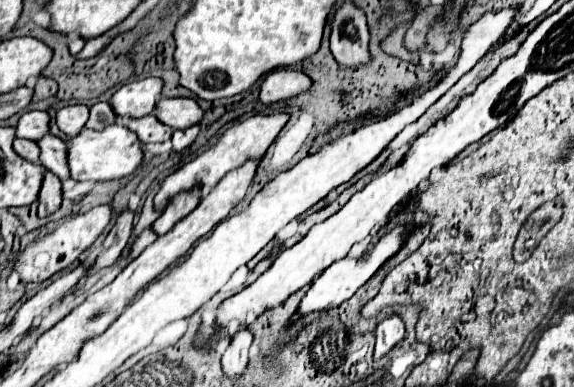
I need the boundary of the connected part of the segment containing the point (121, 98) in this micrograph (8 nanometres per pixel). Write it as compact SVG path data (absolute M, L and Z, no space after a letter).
M156 77L132 81L122 85L112 97L110 107L118 119L122 117L144 117L150 115L154 109L154 103L160 99L162 81Z

